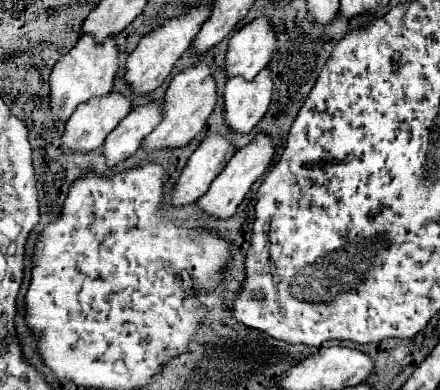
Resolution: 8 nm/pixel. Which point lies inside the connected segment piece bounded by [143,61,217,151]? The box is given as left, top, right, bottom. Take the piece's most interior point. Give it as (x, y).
(192, 94)

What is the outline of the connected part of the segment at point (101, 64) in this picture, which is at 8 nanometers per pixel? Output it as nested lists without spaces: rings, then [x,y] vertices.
[[[81,35],[77,45],[61,59],[55,63],[53,73],[51,73],[51,109],[55,119],[67,121],[67,117],[75,111],[79,103],[89,101],[91,97],[99,97],[111,91],[113,79],[119,71],[119,45],[117,37],[107,37],[101,43],[95,43],[93,35]]]

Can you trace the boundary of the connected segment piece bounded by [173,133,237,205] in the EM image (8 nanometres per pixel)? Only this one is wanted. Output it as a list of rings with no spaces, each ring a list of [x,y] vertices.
[[[205,135],[201,145],[189,157],[187,167],[183,169],[173,189],[173,205],[197,201],[209,189],[211,181],[221,173],[221,169],[227,165],[235,151],[235,145],[229,143],[223,135]]]

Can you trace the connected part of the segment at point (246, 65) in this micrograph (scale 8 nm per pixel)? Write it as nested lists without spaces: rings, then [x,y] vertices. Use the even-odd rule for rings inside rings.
[[[257,17],[241,27],[229,39],[227,77],[241,75],[255,79],[255,75],[271,61],[277,51],[277,35],[267,17]]]

